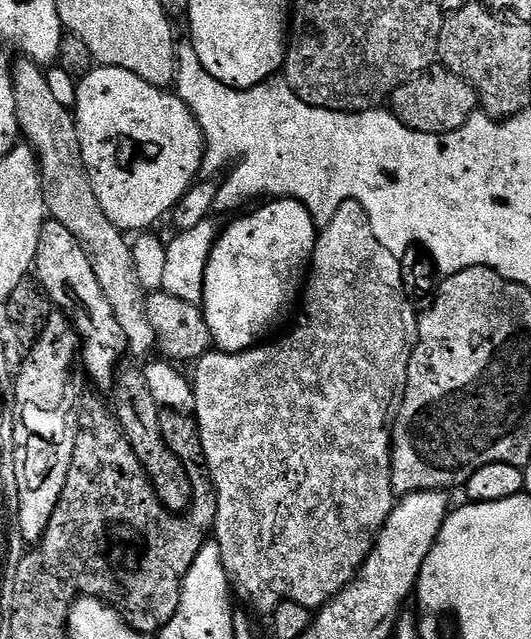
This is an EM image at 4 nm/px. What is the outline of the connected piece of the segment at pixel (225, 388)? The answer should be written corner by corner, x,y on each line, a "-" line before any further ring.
356,200
341,202
331,221
322,225
305,277
305,287
301,292
302,304
299,321
288,334
287,340
279,340
276,344
263,342
245,352
206,352
200,360
194,361
195,376
190,377
191,388
195,392
193,419
199,425
203,456
217,492
213,540
219,545
227,579
233,585
238,599
240,596
248,600
253,611
266,614
273,613
281,603
299,603
312,610
322,608
337,593
345,590
345,586
352,584
361,566
369,558
379,531
385,526
397,503
396,494
391,488
391,430
395,423
396,409
407,388
409,358
419,339
419,316
405,294
400,257
389,254
389,250
377,242
377,234
373,234
373,226
369,226
369,214
365,214
361,202

